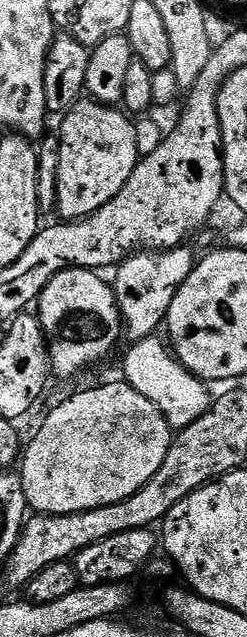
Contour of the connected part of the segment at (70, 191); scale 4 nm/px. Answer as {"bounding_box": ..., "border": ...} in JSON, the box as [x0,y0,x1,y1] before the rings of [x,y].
{"bounding_box":[56,98,139,221],"border":[[[82,98],[64,113],[59,141],[59,170],[57,171],[56,215],[62,221],[82,220],[95,214],[131,178],[139,163],[136,129],[124,111],[108,104],[98,104],[92,98]]]}

